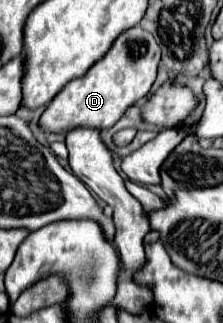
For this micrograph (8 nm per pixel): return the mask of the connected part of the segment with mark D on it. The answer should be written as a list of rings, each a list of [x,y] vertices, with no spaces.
[[[140,26],[122,32],[102,60],[98,60],[84,76],[72,80],[60,90],[60,94],[54,96],[40,116],[40,128],[48,134],[68,134],[80,126],[96,128],[100,132],[112,128],[132,104],[150,92],[150,86],[156,80],[158,62],[160,46],[152,34]]]

